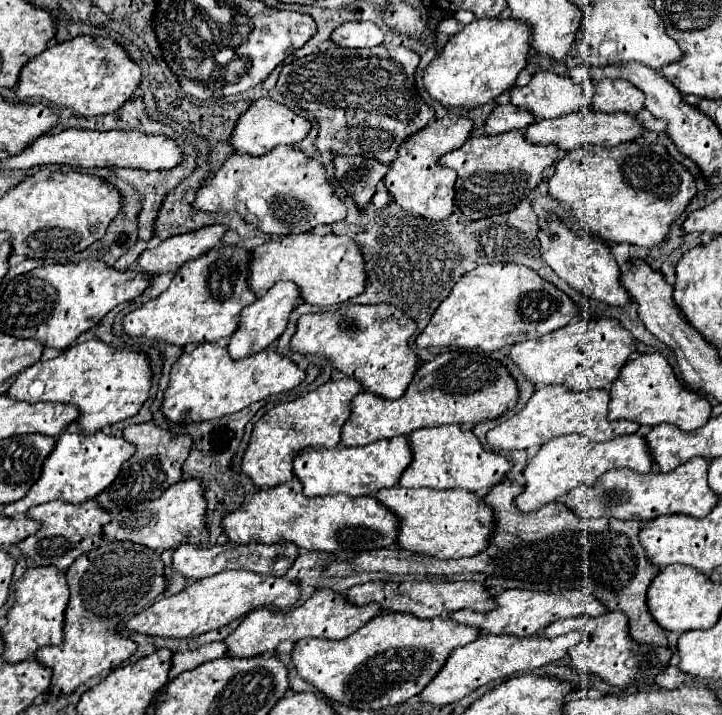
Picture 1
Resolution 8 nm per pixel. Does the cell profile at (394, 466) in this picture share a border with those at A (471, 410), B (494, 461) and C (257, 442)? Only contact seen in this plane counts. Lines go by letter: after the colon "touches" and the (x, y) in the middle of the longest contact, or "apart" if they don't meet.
A: touches (373, 441)
B: touches (410, 460)
C: touches (309, 447)

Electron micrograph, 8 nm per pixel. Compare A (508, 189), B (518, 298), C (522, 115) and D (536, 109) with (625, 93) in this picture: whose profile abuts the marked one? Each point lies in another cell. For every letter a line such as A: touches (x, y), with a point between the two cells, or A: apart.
A: apart
B: apart
C: apart
D: touches (591, 99)

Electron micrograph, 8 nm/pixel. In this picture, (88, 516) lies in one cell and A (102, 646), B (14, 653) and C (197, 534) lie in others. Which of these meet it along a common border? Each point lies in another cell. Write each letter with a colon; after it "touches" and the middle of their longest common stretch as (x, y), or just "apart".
A: touches (85, 553)
B: touches (49, 566)
C: touches (103, 527)

